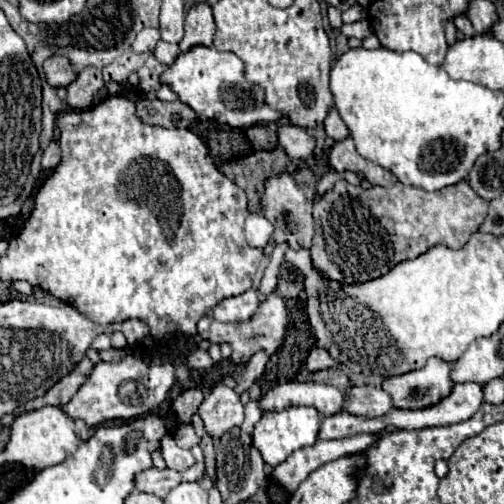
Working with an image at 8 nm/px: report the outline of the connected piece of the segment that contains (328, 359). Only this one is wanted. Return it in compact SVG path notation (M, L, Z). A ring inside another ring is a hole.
M312 348L308 358L306 358L306 370L308 372L318 372L318 370L328 370L334 368L336 360L328 354L326 348Z

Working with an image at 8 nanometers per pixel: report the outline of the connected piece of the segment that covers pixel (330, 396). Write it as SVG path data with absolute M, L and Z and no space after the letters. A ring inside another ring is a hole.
M286 382L270 388L258 400L262 412L282 412L292 406L314 406L320 416L344 412L344 392L324 382Z

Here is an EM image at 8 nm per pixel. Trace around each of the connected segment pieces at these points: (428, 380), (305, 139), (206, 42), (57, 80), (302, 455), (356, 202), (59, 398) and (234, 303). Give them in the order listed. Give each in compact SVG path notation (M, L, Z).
M430 358L424 368L386 378L382 388L392 394L392 404L396 408L426 408L442 398L446 398L452 390L452 380L448 378L450 362L442 362L438 358Z
M280 126L278 142L292 160L312 160L314 158L316 140L304 128Z
M206 2L194 4L188 14L186 14L186 22L184 22L184 38L180 42L180 52L188 52L192 46L212 46L214 42L214 32L216 32L216 24L212 18L212 8Z
M52 56L44 62L44 74L46 80L50 82L50 86L58 88L58 86L68 86L70 82L76 80L76 70L72 66L72 62L64 56Z
M356 434L350 438L342 438L342 440L332 440L332 442L318 440L314 446L292 452L286 462L282 462L280 466L276 466L272 470L270 476L288 492L294 492L300 486L300 482L310 472L320 468L324 462L336 460L344 454L362 452L362 450L374 446L378 438L380 438L380 434Z
M340 180L330 192L326 192L314 204L316 236L310 248L312 264L326 280L338 280L340 284L364 284L368 280L388 274L396 264L424 254L434 244L446 244L452 248L464 246L470 234L478 232L486 214L488 214L488 202L480 198L468 186L466 180L436 192L426 192L416 186L404 186L400 182L396 182L390 188L382 188L382 186L362 188Z
M84 358L72 370L72 374L68 374L68 378L62 378L60 382L56 382L56 386L52 386L52 390L48 390L48 394L44 394L44 398L36 398L32 402L26 402L16 414L30 412L30 410L44 408L44 406L66 406L72 400L72 396L78 392L78 388L88 380L92 368L94 368L94 364L90 362L90 358Z
M248 290L240 296L230 296L224 298L220 304L214 306L212 316L220 322L240 322L240 320L248 320L256 308L258 308L260 300L258 300L258 292L256 290Z

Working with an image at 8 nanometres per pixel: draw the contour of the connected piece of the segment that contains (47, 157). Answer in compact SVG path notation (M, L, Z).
M50 142L48 148L44 150L44 156L42 156L42 168L56 168L62 160L62 152L60 152L60 146L56 142Z

